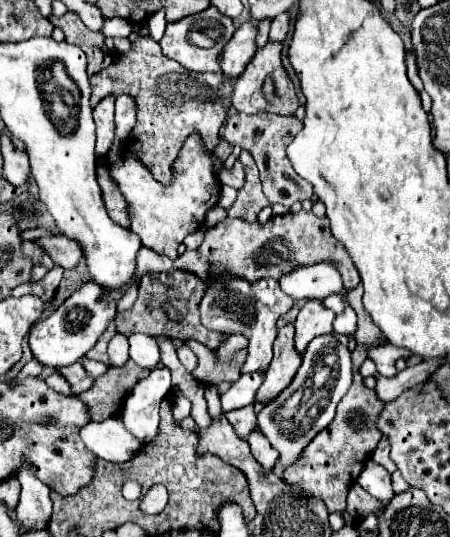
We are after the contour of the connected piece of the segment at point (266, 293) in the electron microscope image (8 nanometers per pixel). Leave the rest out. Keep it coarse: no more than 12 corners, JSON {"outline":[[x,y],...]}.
{"outline":[[210,274],[208,330],[250,340],[242,370],[268,368],[276,322],[292,308],[274,278]]}

